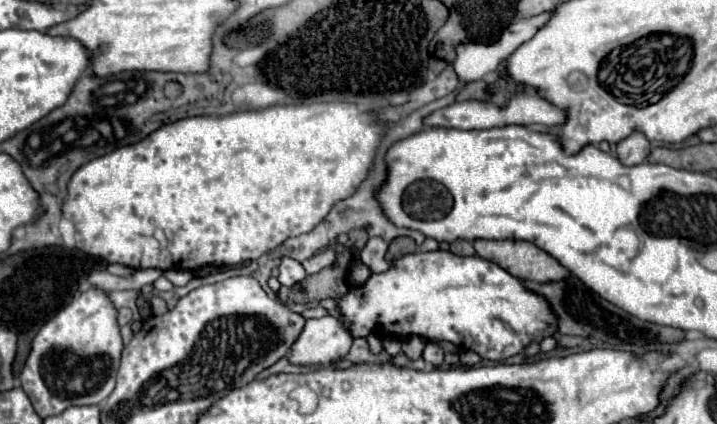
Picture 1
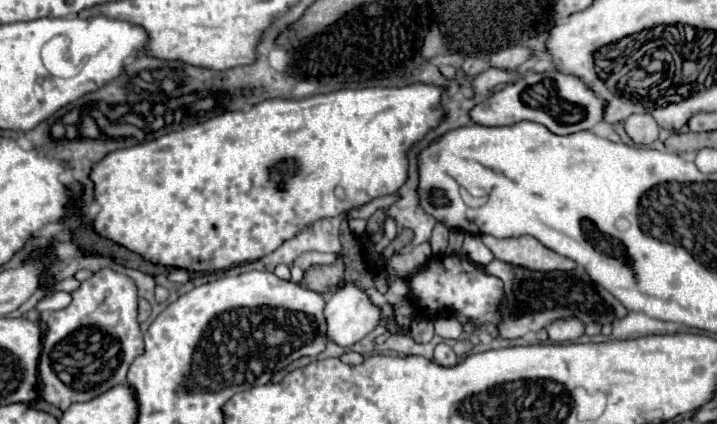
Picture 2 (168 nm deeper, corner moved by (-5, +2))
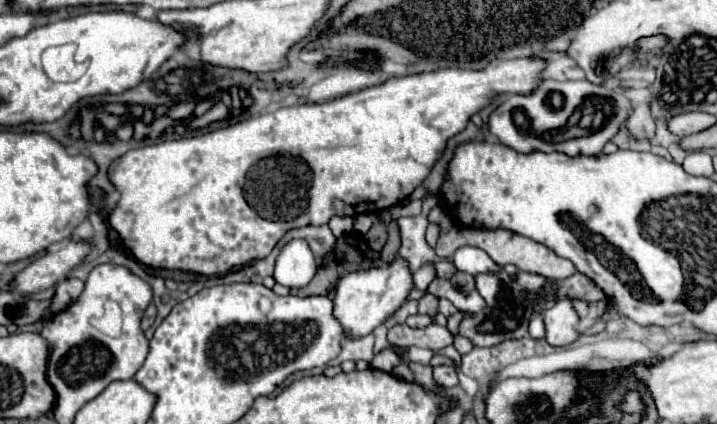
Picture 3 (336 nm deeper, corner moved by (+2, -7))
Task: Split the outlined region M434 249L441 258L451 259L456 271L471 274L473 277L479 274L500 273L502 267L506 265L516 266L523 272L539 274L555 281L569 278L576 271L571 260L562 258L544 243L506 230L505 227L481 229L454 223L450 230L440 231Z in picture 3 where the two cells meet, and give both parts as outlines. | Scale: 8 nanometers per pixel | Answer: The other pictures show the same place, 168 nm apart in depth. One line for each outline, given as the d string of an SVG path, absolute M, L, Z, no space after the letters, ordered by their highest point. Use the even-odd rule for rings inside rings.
M457 223L452 225L452 228L447 231L440 231L436 245L434 246L435 253L441 258L451 258L452 254L461 246L476 246L481 247L484 252L487 252L492 260L497 264L505 267L506 265L516 266L517 269L523 272L539 274L546 279L555 281L569 278L575 274L576 268L573 262L568 258L562 258L556 254L556 251L545 246L544 243L539 243L532 238L527 238L524 235L517 234L511 230L506 230L505 227L498 228L476 228L474 226L464 226Z
M461 246L450 258L456 271L471 274L477 277L479 274L500 273L502 266L484 252L481 247Z

